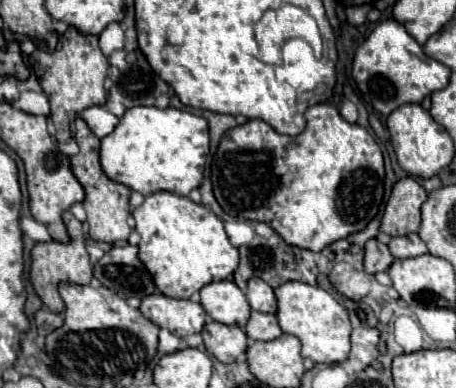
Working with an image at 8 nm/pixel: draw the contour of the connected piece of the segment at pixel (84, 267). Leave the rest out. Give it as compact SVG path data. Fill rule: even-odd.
M69 211L63 213L63 221L67 225L69 233L69 243L59 243L59 241L47 241L47 243L37 243L31 249L31 283L35 287L35 293L43 301L43 305L49 307L53 313L61 313L65 309L59 293L57 293L57 283L59 281L71 281L79 285L87 285L93 277L93 265L89 261L89 255L85 251L85 237L83 237L83 227L81 221L77 221Z

